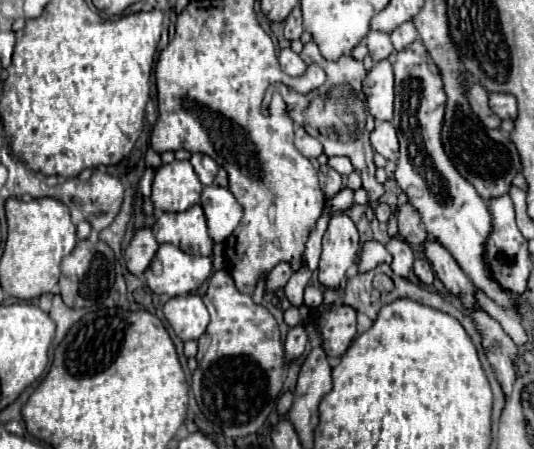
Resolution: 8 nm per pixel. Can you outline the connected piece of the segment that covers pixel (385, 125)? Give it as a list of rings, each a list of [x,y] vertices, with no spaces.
[[[376,122],[376,128],[370,134],[370,142],[372,142],[372,148],[378,154],[382,154],[386,160],[392,160],[392,162],[398,160],[398,138],[390,122]]]

